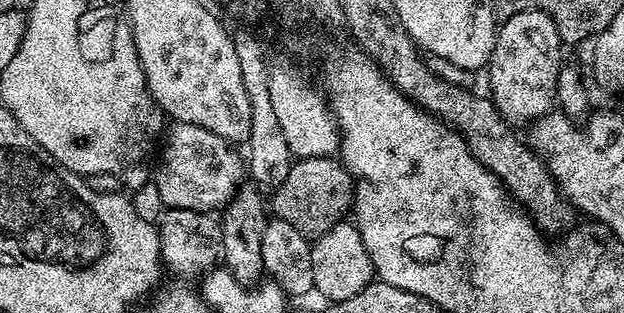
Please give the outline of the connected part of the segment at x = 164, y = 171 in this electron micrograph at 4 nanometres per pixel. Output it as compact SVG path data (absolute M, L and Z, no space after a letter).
M177 122L171 126L165 134L163 143L165 146L159 160L159 166L156 165L153 176L153 186L157 188L157 194L164 203L163 206L175 209L187 209L194 212L212 213L213 210L226 207L228 201L235 196L245 178L245 162L236 150L227 140L209 132L201 126L194 126L192 123Z

